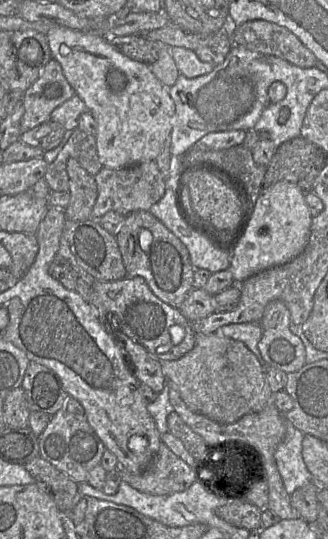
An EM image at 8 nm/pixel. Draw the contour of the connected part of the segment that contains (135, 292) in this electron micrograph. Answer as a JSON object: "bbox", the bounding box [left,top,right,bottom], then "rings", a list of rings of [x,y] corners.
{"bbox":[92,276,192,359],"rings":[[[126,276],[125,278],[116,281],[94,281],[92,287],[99,295],[107,311],[113,313],[118,318],[121,330],[133,341],[142,345],[153,358],[158,359],[156,354],[166,353],[171,350],[173,346],[182,345],[181,343],[174,345],[172,342],[170,329],[173,326],[180,326],[180,328],[184,330],[184,335],[188,334],[188,328],[192,328],[191,322],[183,316],[180,310],[164,303],[154,295],[142,277]]]}

